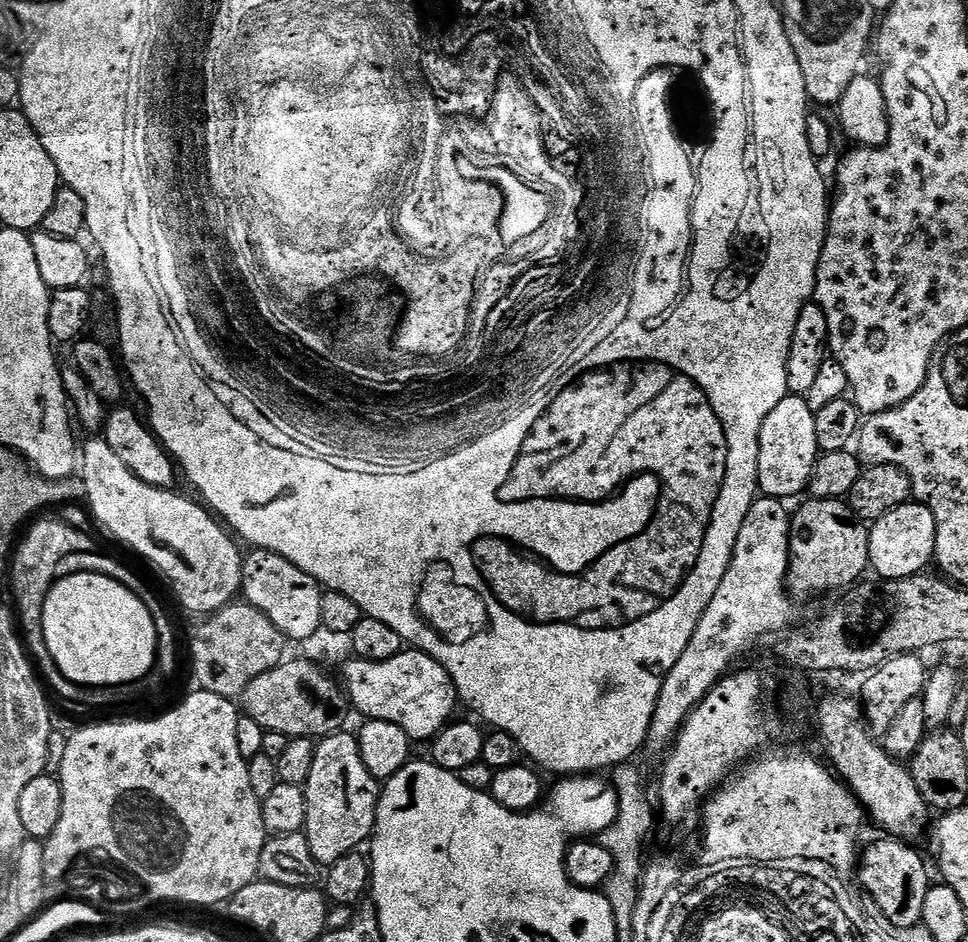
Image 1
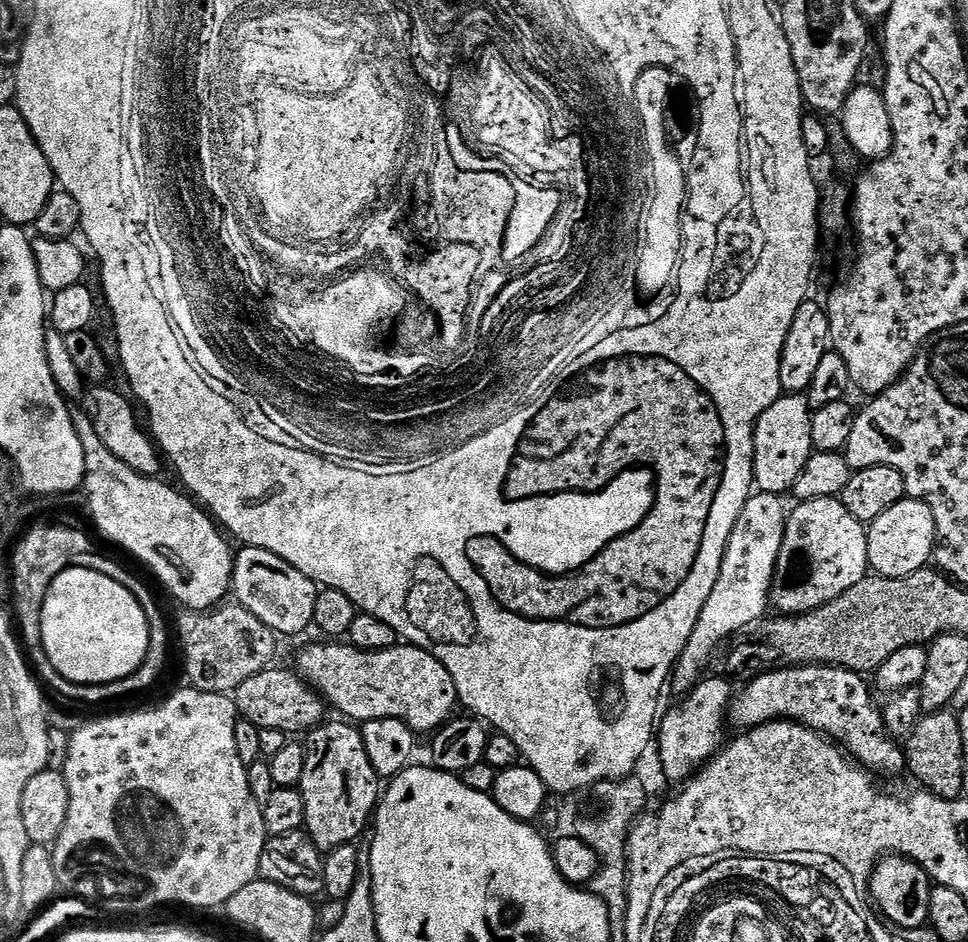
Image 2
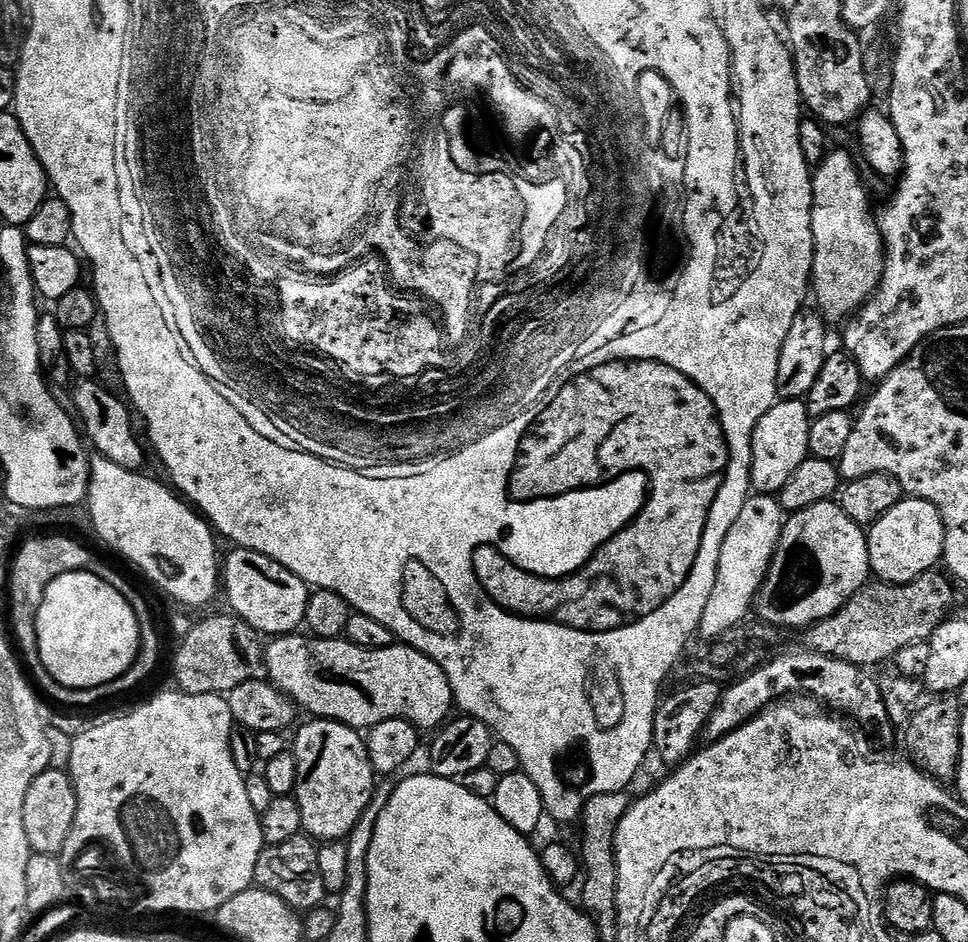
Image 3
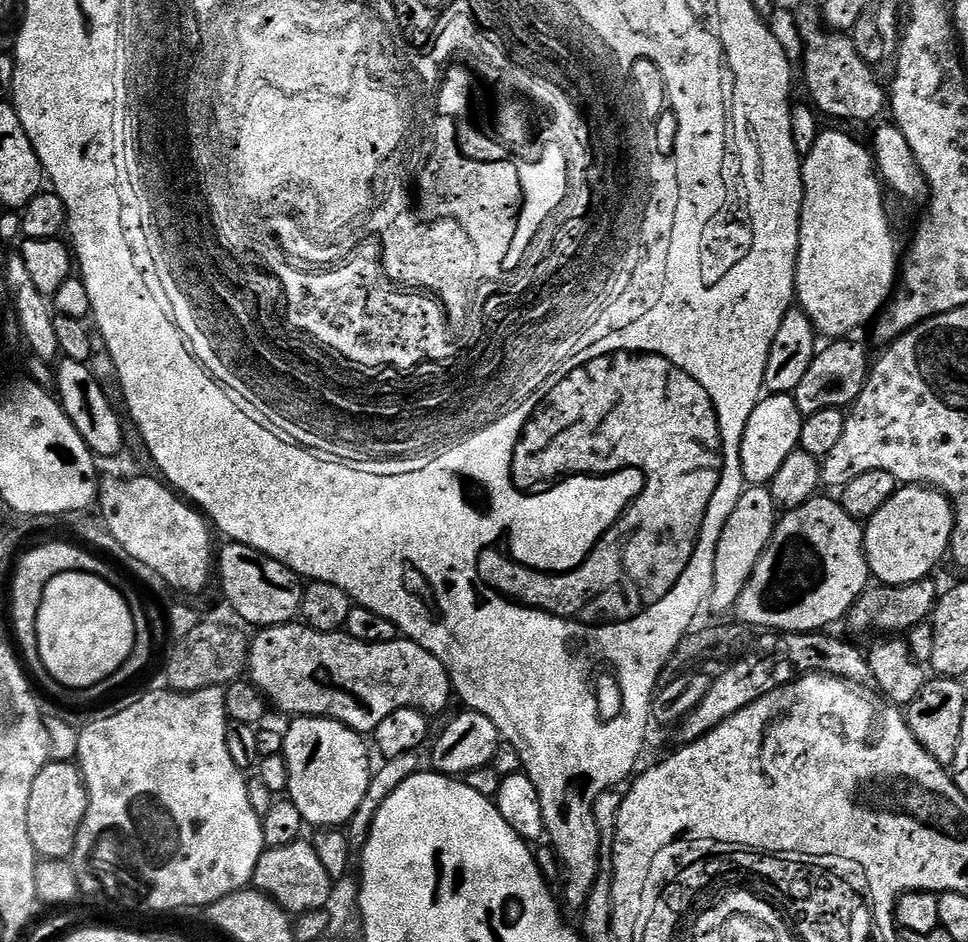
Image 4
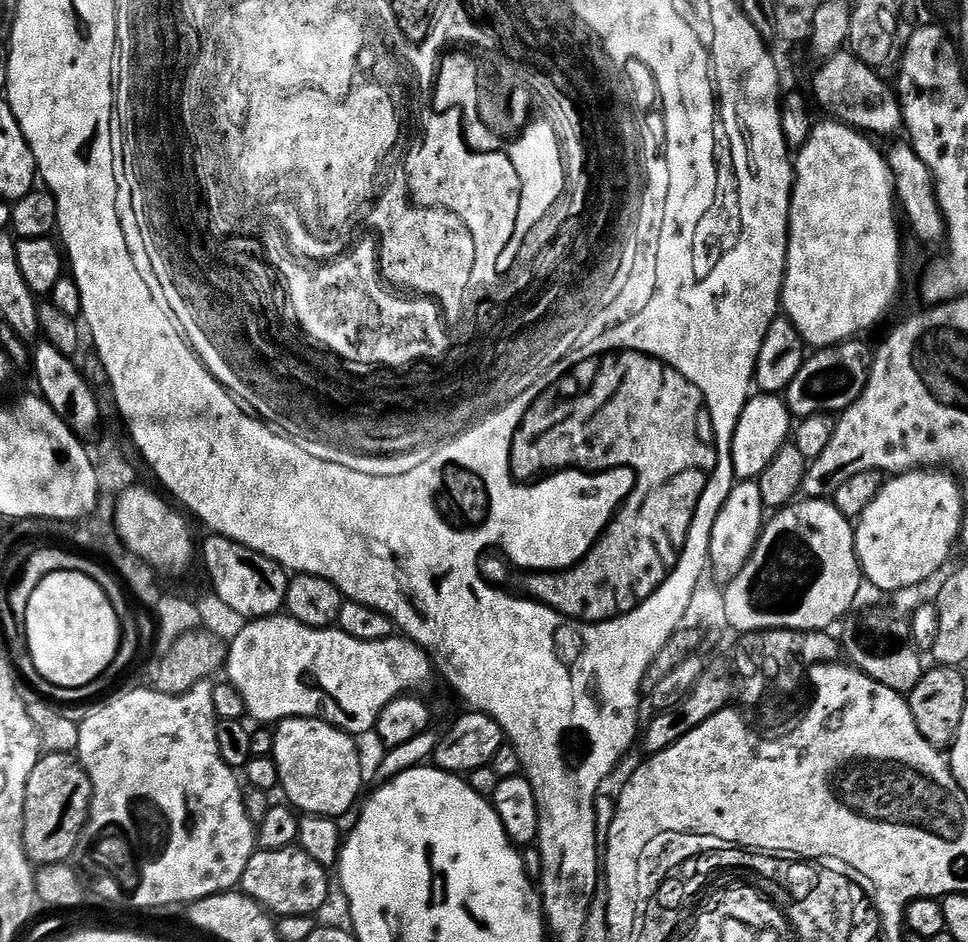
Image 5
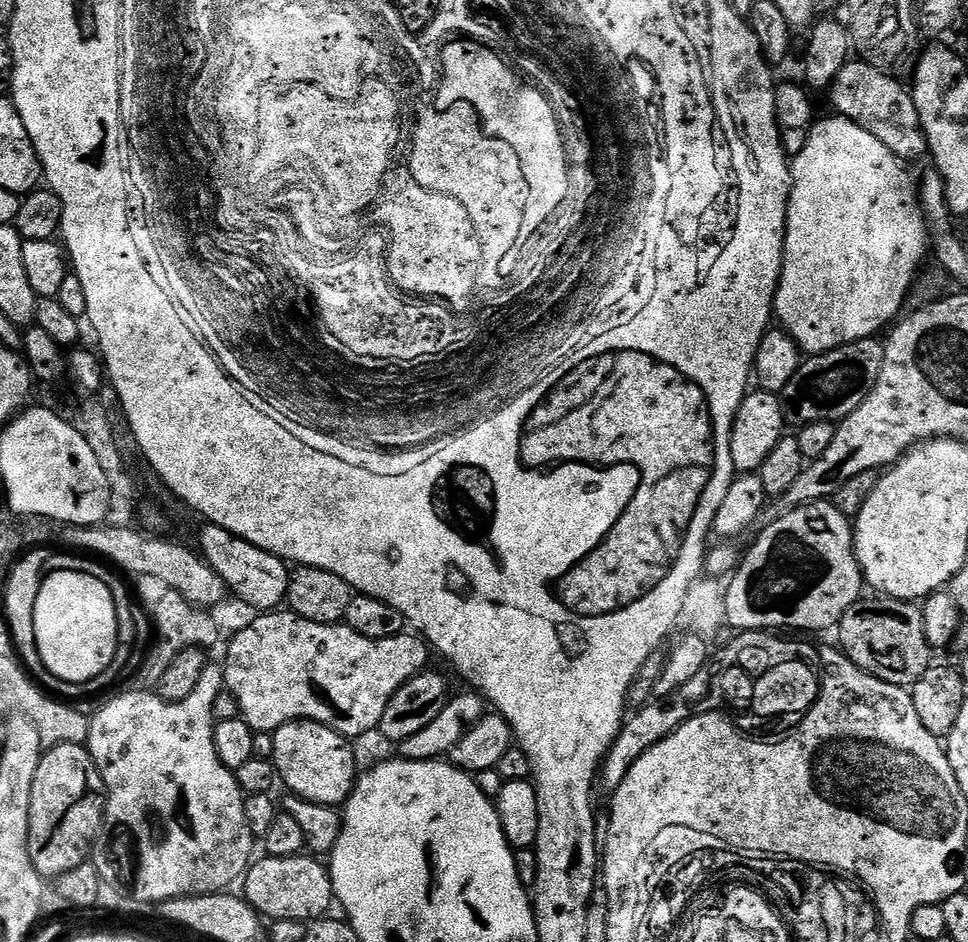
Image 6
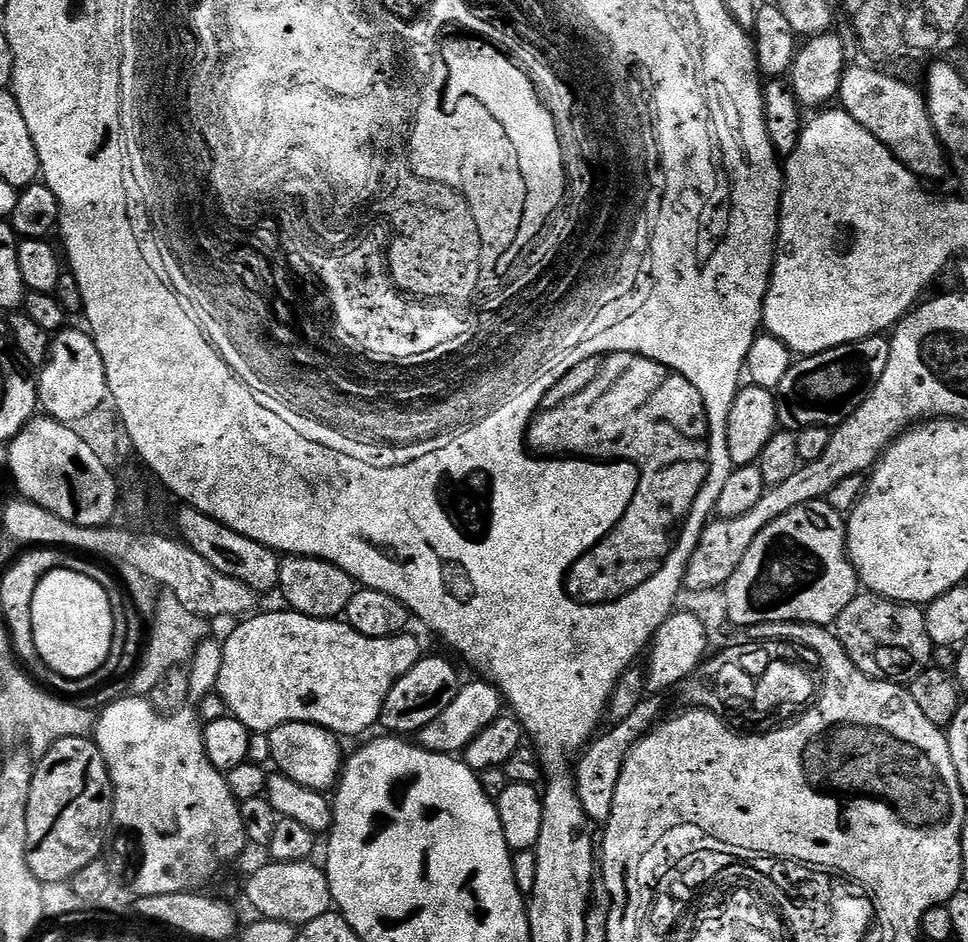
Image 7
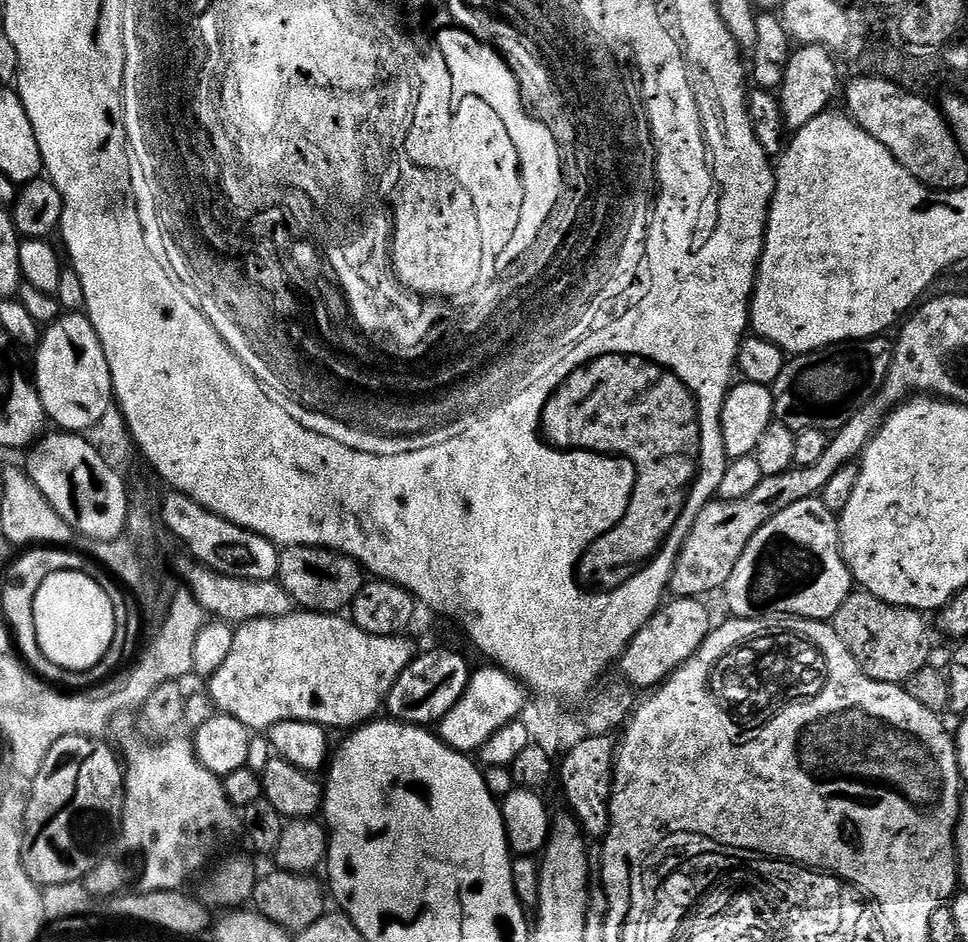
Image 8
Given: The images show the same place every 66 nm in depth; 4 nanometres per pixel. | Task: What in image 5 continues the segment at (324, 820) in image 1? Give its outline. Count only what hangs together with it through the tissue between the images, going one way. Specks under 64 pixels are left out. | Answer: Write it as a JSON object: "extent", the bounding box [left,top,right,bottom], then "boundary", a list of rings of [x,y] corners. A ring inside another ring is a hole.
{"extent":[270,716,364,818],"boundary":[[[291,716],[288,720],[281,720],[279,724],[275,725],[274,732],[276,737],[272,740],[272,749],[270,755],[272,760],[278,766],[278,778],[280,779],[279,791],[284,792],[283,799],[287,801],[293,809],[299,810],[301,813],[310,816],[322,816],[331,818],[341,818],[352,808],[352,803],[356,800],[356,795],[360,792],[360,787],[364,784],[364,768],[360,765],[360,752],[356,749],[356,744],[349,733],[343,732],[341,728],[336,728],[333,724],[327,724],[324,720],[307,720],[305,716]]]}

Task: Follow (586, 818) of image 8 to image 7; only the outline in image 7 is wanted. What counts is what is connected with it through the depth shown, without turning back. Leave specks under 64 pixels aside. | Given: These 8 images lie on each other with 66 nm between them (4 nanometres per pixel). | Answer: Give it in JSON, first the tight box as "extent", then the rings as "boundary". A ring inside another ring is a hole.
{"extent":[574,698,665,826],"boundary":[[[646,698],[641,704],[634,706],[634,710],[630,710],[627,718],[616,720],[609,732],[601,731],[599,735],[589,740],[579,753],[574,764],[576,789],[580,795],[582,810],[586,810],[588,819],[592,821],[593,825],[603,826],[607,824],[612,813],[614,790],[618,784],[622,766],[633,746],[644,737],[645,732],[649,731],[665,715],[663,712],[664,704],[662,701]]]}

